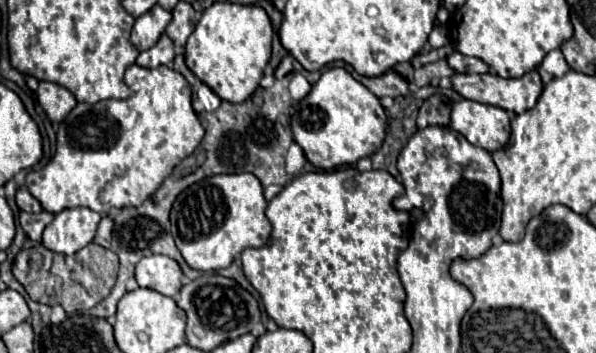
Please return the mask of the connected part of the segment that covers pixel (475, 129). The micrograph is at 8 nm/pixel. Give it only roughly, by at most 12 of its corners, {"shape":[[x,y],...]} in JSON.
{"shape":[[461,99],[451,109],[451,129],[485,151],[511,137],[501,107]]}

